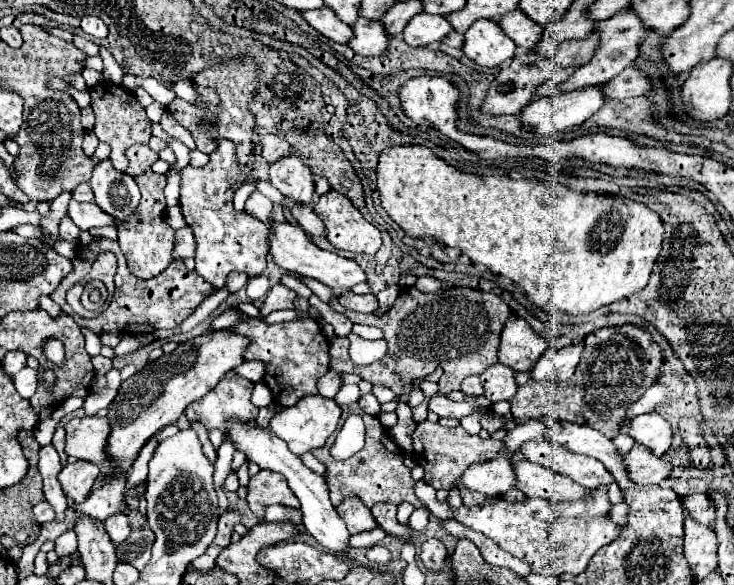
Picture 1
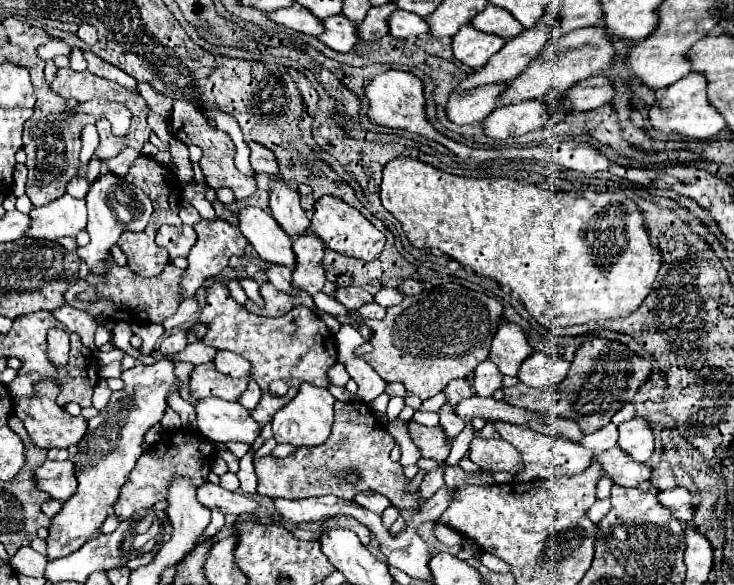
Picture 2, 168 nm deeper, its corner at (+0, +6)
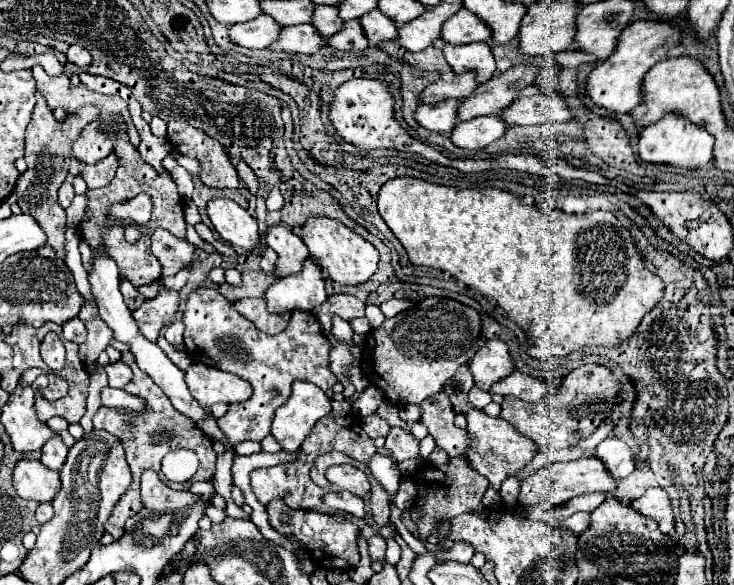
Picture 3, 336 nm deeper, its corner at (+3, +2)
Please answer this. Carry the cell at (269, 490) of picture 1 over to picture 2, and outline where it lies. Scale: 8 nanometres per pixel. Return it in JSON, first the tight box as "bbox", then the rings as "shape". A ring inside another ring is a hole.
{"bbox":[255,400,419,508],"shape":[[[359,400],[335,402],[334,408],[333,430],[331,430],[331,436],[327,438],[327,442],[317,446],[299,447],[287,458],[263,456],[263,458],[255,460],[257,492],[261,496],[287,498],[287,500],[301,500],[301,498],[325,496],[325,494],[333,494],[337,498],[351,500],[355,494],[359,494],[363,490],[373,490],[373,492],[387,496],[393,506],[415,508],[419,492],[415,492],[411,496],[405,494],[407,478],[403,476],[403,468],[389,458],[389,454],[395,446],[395,440],[378,422],[371,412],[371,408]],[[351,466],[355,466],[361,474],[359,484],[351,484],[343,478],[343,472],[349,470]]]}

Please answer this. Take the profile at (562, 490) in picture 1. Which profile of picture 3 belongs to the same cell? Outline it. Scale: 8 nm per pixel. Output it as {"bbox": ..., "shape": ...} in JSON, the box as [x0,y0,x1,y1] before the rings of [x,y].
{"bbox":[422,392,472,458],"shape":[[[444,392],[434,394],[432,398],[426,398],[422,404],[422,424],[426,424],[428,434],[434,436],[436,446],[446,450],[450,458],[468,458],[472,440],[468,436],[468,430],[462,430],[454,424],[454,406],[450,402],[450,396]]]}

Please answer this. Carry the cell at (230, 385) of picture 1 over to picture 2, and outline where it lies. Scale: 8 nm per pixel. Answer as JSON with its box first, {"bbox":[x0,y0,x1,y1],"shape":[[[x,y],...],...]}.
{"bbox":[191,362,249,400],"shape":[[[213,362],[195,366],[191,372],[191,396],[195,400],[207,398],[207,396],[217,396],[223,400],[237,400],[245,390],[247,390],[249,380],[247,378],[231,378],[215,370]]]}

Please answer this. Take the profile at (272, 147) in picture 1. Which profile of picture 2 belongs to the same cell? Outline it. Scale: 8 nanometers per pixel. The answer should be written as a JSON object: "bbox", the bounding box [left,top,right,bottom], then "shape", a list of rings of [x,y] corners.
{"bbox":[249,142,279,176],"shape":[[[251,142],[249,144],[249,150],[251,150],[251,156],[249,156],[249,162],[251,162],[251,168],[255,172],[265,172],[269,176],[277,176],[279,172],[279,166],[275,162],[275,156],[271,150],[267,150],[265,146],[257,144],[257,142]]]}

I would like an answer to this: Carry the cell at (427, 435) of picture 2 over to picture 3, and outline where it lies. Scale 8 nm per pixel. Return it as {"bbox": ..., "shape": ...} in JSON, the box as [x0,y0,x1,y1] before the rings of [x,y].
{"bbox":[384,426,420,462],"shape":[[[394,426],[390,428],[390,434],[386,436],[386,444],[384,444],[392,456],[402,462],[408,458],[420,458],[420,440],[416,440],[412,434],[408,434],[406,430]]]}

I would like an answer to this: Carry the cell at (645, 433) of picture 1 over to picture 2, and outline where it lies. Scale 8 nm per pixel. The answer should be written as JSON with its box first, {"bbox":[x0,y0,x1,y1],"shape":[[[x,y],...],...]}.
{"bbox":[617,418,653,462],"shape":[[[633,418],[617,426],[617,446],[629,454],[635,462],[647,462],[653,454],[653,430],[643,418]]]}

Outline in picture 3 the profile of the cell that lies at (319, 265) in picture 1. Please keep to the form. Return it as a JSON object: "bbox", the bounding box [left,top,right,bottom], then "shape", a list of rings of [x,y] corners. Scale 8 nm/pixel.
{"bbox":[206,198,262,252],"shape":[[[216,198],[208,202],[206,212],[222,240],[248,252],[260,248],[262,234],[258,230],[258,222],[248,214],[246,208],[238,206],[234,200]]]}

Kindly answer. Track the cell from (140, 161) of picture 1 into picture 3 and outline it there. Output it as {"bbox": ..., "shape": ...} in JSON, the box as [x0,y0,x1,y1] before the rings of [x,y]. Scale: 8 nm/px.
{"bbox":[82,154,118,188],"shape":[[[110,154],[106,156],[104,160],[100,160],[98,164],[92,164],[92,166],[84,166],[82,170],[82,176],[88,184],[88,188],[102,188],[102,186],[108,186],[108,182],[112,180],[112,176],[116,174],[118,170],[118,156],[116,154]]]}

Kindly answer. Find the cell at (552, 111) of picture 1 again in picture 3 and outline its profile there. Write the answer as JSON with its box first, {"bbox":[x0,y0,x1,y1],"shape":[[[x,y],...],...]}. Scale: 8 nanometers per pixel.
{"bbox":[452,116,510,150],"shape":[[[480,116],[472,118],[468,122],[460,122],[452,130],[452,142],[460,148],[476,150],[476,148],[486,148],[488,144],[496,142],[508,132],[510,124],[504,122],[502,116]]]}

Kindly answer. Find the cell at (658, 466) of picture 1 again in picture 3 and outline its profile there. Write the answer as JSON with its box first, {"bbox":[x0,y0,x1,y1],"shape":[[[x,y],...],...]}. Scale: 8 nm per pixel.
{"bbox":[518,458,618,504],"shape":[[[580,458],[580,460],[572,460],[572,462],[558,462],[558,464],[550,464],[544,466],[540,470],[536,470],[534,474],[526,476],[520,488],[520,496],[518,502],[520,504],[540,504],[540,502],[552,502],[552,504],[562,504],[568,502],[574,496],[586,494],[586,492],[614,492],[618,488],[618,480],[612,478],[612,474],[608,474],[608,468],[604,466],[604,462],[600,458]]]}

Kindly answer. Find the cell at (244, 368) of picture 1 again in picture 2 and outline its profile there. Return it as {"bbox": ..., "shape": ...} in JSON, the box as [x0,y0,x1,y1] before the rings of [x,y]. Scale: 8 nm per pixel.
{"bbox":[213,352,249,378],"shape":[[[217,352],[213,364],[223,374],[229,374],[235,378],[241,378],[241,376],[249,378],[249,362],[243,362],[243,358],[233,352]]]}

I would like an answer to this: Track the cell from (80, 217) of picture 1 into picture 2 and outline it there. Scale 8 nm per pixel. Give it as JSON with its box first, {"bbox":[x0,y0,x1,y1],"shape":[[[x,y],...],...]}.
{"bbox":[25,194,87,240],"shape":[[[63,194],[47,206],[31,208],[29,220],[31,224],[25,234],[27,238],[59,240],[65,236],[75,236],[87,226],[87,206],[85,200]]]}

